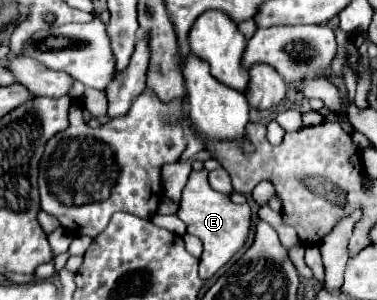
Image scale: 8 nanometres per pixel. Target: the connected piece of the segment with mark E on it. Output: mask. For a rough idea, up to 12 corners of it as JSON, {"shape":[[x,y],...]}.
{"shape":[[192,171],[178,217],[204,253],[200,277],[210,279],[244,245],[248,203]]}

